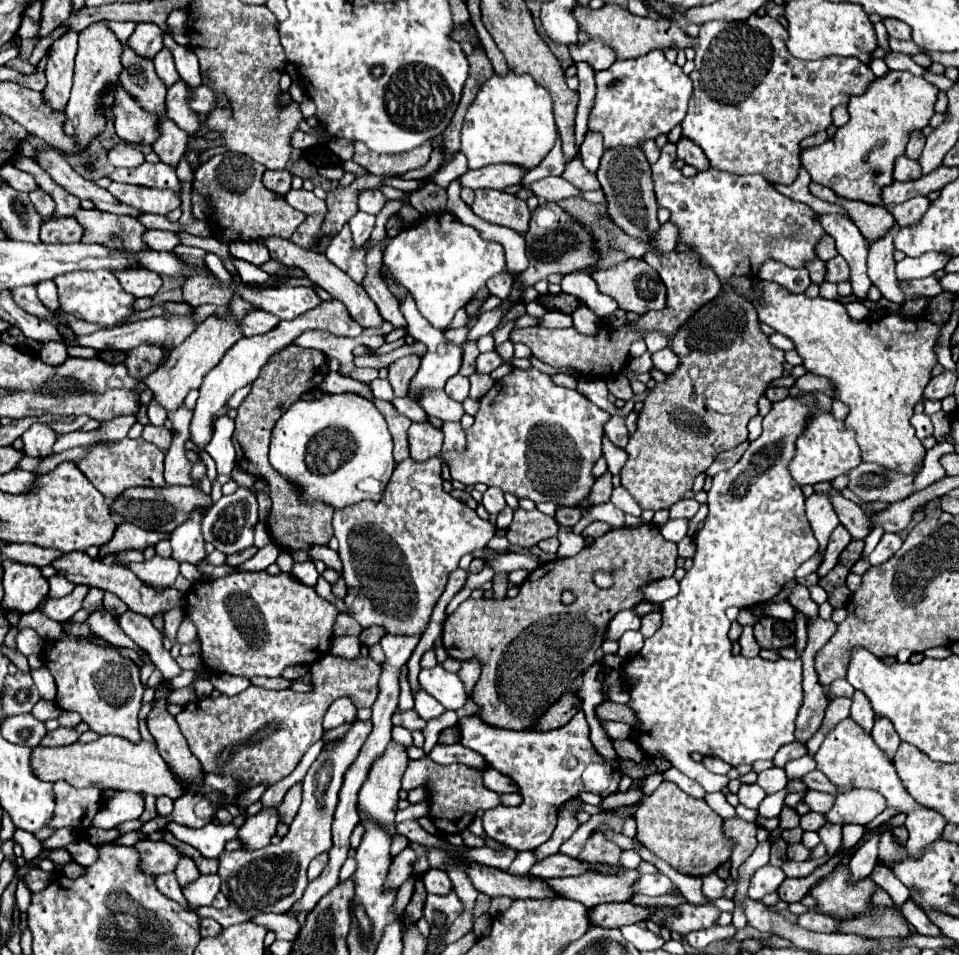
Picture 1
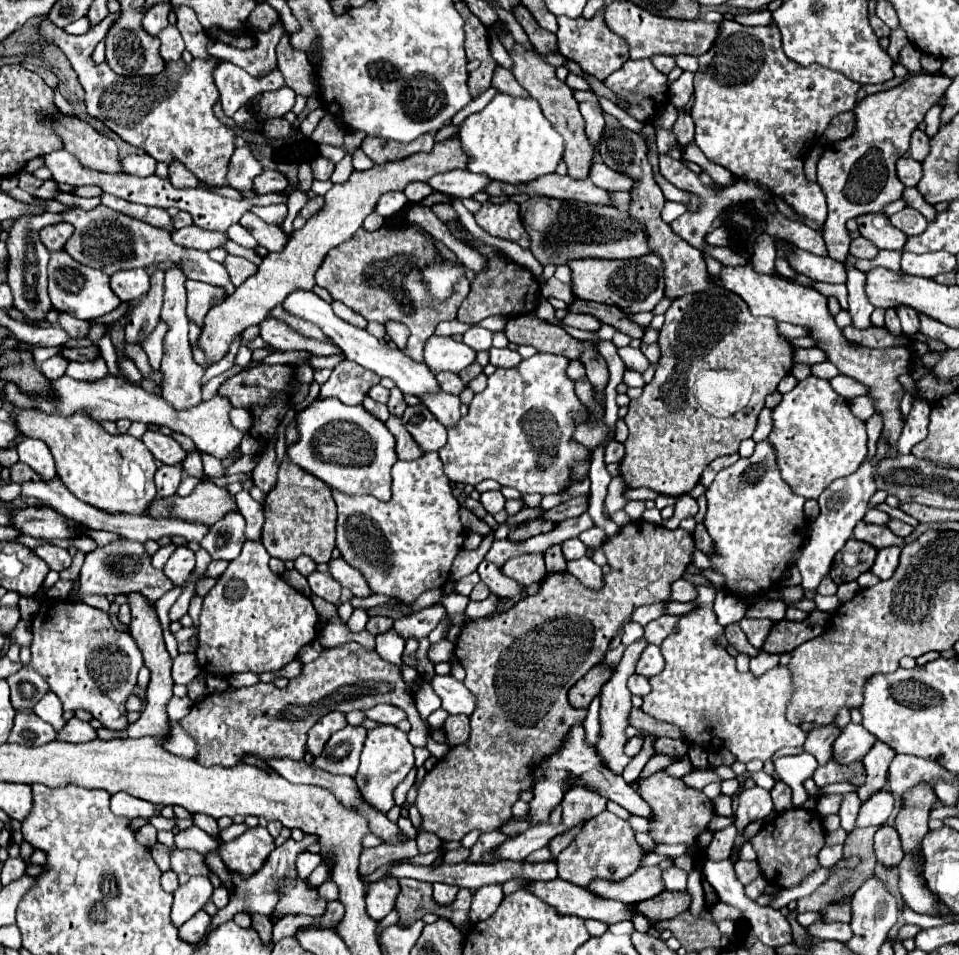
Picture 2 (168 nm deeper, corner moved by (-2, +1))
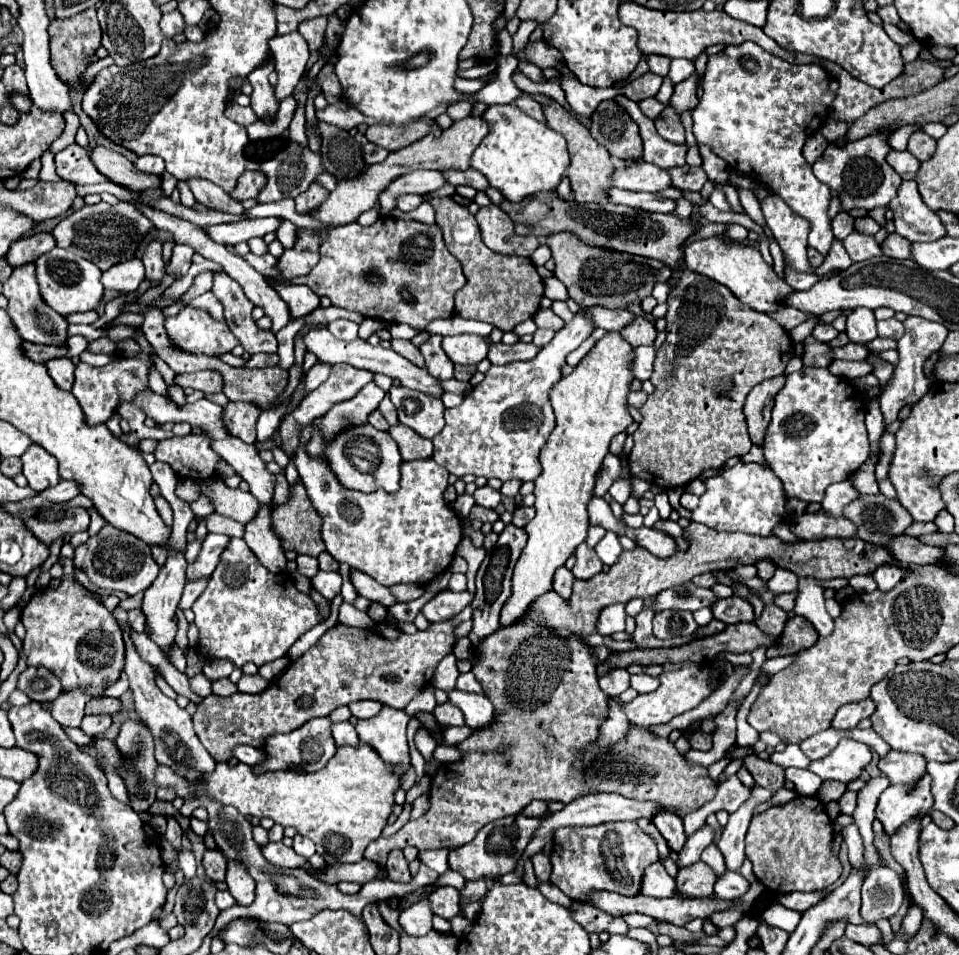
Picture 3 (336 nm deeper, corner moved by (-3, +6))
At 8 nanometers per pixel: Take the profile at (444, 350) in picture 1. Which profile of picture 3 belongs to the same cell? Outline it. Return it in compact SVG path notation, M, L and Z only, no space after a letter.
M463 333L455 337L443 337L443 349L453 363L477 365L487 357L487 339L473 333Z

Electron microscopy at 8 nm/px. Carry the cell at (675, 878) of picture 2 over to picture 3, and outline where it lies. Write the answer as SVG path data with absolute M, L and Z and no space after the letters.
M703 825L701 829L697 829L685 843L685 847L679 853L679 867L687 867L691 863L699 861L701 851L711 845L715 841L715 831L709 825Z

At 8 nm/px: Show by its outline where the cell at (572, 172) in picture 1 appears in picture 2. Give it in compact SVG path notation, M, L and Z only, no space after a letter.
M600 156L594 158L588 176L590 176L590 180L594 182L594 186L598 186L598 188L602 188L602 190L608 190L608 192L612 192L612 190L626 190L626 192L628 192L630 186L632 186L632 182L630 182L630 178L626 178L626 174L618 174L618 172L614 172L614 170L610 170L610 168L600 160Z

